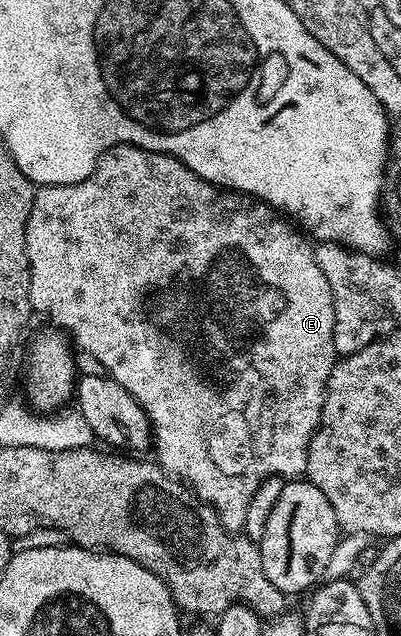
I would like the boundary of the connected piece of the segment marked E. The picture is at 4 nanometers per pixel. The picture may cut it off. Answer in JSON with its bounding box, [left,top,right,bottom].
[26,146,338,532]

